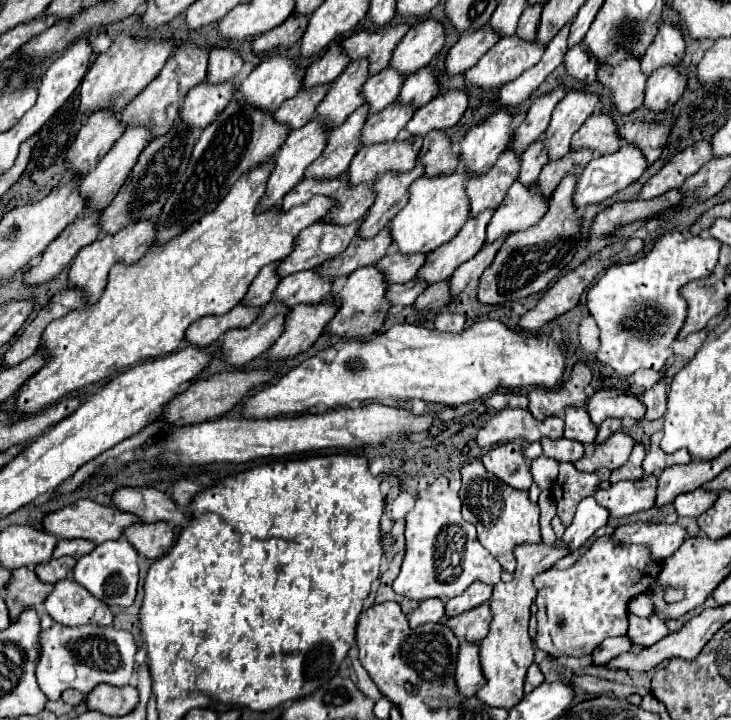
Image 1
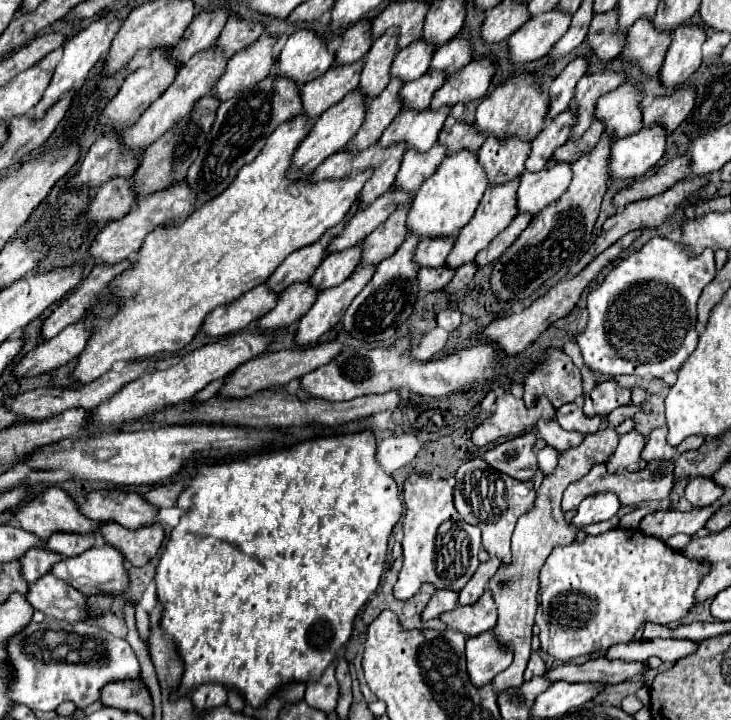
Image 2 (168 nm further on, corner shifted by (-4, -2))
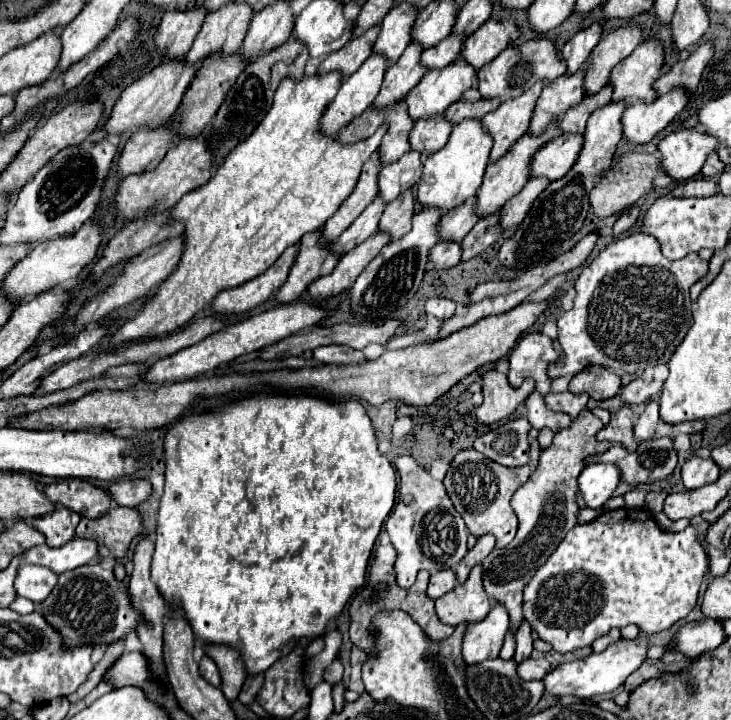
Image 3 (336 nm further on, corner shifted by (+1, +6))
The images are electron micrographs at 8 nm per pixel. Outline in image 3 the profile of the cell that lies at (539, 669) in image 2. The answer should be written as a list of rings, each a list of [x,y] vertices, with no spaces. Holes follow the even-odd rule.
[[[527,622],[521,624],[521,628],[517,630],[517,652],[515,652],[515,662],[523,662],[527,658],[531,658],[533,652],[533,638],[531,638],[531,626]]]

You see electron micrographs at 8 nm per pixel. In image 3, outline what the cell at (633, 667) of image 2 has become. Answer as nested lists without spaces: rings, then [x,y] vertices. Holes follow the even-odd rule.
[[[535,658],[521,662],[517,668],[519,668],[519,676],[523,680],[541,680],[543,674],[551,672],[551,664],[547,660],[535,660]]]

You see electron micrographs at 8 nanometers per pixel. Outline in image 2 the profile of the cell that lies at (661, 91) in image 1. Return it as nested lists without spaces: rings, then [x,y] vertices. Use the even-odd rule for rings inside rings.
[[[688,22],[684,28],[676,28],[672,32],[672,44],[666,52],[666,60],[662,64],[662,84],[668,88],[676,88],[698,70],[702,62],[702,44],[706,40],[706,32],[694,24]]]

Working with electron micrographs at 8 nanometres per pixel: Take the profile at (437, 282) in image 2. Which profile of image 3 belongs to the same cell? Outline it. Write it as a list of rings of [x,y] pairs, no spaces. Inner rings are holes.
[[[435,244],[429,252],[429,264],[435,270],[457,266],[461,260],[461,244]]]

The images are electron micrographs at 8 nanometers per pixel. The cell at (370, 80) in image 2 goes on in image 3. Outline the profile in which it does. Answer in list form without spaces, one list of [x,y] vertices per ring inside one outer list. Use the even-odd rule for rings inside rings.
[[[397,4],[391,12],[383,18],[381,32],[373,44],[373,54],[381,54],[387,60],[397,62],[407,44],[411,42],[411,24],[415,22],[415,8],[409,4]]]

